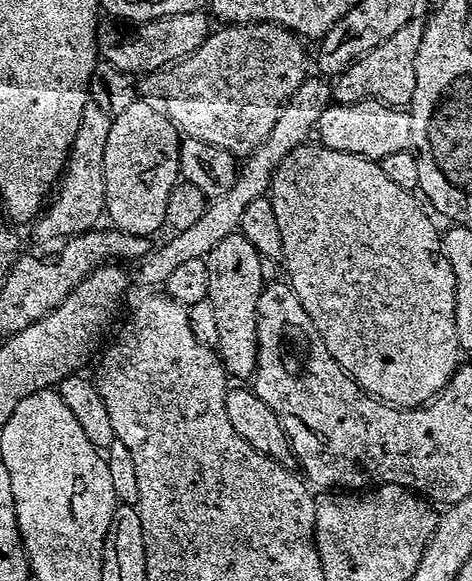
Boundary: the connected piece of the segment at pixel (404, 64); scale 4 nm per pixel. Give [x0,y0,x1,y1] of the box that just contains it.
[331,16,425,107]

